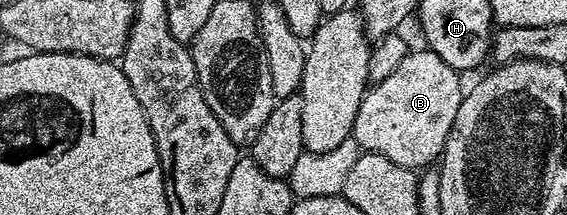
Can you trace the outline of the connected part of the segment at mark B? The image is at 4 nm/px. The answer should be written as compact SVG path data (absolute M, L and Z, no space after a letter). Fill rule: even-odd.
M429 49L411 50L395 70L384 81L373 84L360 101L360 109L356 113L352 136L363 152L380 157L388 157L401 167L426 169L430 163L441 156L444 145L448 141L448 133L452 129L452 121L456 121L456 109L460 109L460 101L464 94L464 86L459 72L453 71L448 64L440 61L436 53Z

